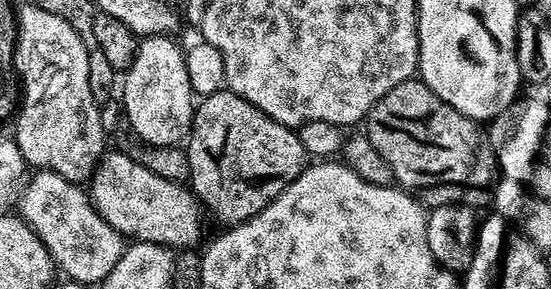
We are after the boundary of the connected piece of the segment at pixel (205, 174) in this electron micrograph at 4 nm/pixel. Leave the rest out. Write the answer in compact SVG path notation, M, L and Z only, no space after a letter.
M230 89L203 95L192 112L192 128L186 135L186 149L190 164L190 189L205 211L221 222L221 227L231 228L250 220L262 208L274 201L306 168L304 142L293 127L274 121L266 112L254 108L242 96Z

